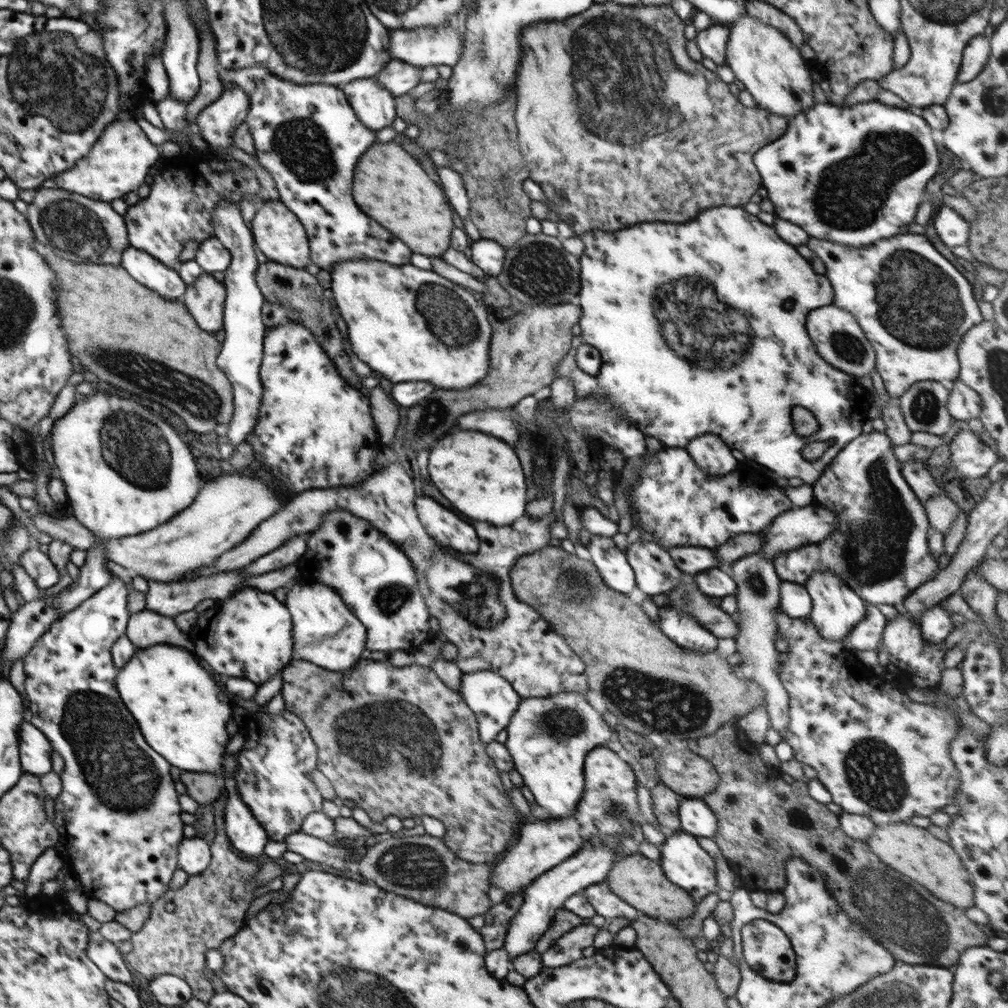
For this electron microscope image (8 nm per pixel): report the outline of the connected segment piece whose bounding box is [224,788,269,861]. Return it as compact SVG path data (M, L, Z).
M237 788L228 792L225 802L224 831L228 835L233 850L240 856L253 861L264 854L264 846L269 841L267 832L258 824L248 805L241 799Z

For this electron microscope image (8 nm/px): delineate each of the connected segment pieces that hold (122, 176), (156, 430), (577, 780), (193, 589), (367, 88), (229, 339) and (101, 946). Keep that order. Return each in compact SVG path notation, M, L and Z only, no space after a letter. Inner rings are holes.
M116 119L111 122L94 143L94 150L86 154L86 160L78 160L78 166L66 170L62 176L56 176L58 188L68 192L78 192L92 200L114 200L122 198L128 192L138 190L144 184L148 170L161 156L160 146L154 145L132 119Z
M99 389L94 390L88 397L78 396L76 399L74 406L62 418L47 422L45 428L49 429L47 432L51 434L52 454L69 498L69 512L101 542L86 551L87 557L84 566L79 568L78 579L61 593L51 596L51 603L60 619L104 588L113 577L104 563L109 560L102 545L104 539L134 536L168 522L190 506L202 486L197 460L190 453L191 444L187 443L173 426L166 424L160 414L136 404L130 398L120 398L106 391L100 392Z
M570 691L546 698L522 698L505 729L507 739L504 746L511 754L515 770L522 775L524 784L534 795L535 802L552 811L554 817L572 816L578 810L576 805L584 794L584 762L587 754L594 748L606 746L613 738L602 714L592 708L582 693Z
M228 570L226 572L217 572L216 574L212 574L211 576L199 576L198 578L192 579L192 580L178 580L178 581L170 581L170 582L152 581L152 582L149 583L149 588L145 592L145 595L146 595L145 609L150 610L152 612L156 612L158 614L161 614L161 615L164 615L164 616L167 616L167 617L172 617L173 618L173 616L176 616L177 614L182 614L183 612L190 612L190 610L195 610L196 606L198 606L198 604L200 604L200 602L202 602L202 600L206 600L207 598L226 599L228 597L230 597L232 595L232 593L236 592L236 586L238 586L238 584L243 582L246 577L251 577L251 576L245 576L245 574L239 574L239 570Z
M375 77L353 80L345 84L342 89L360 122L370 130L382 130L386 126L391 126L395 121L397 117L394 106L395 96L389 90L382 88Z
M222 200L218 203L215 211L212 211L212 220L215 237L231 252L231 263L224 272L224 288L226 288L226 299L224 299L223 328L225 331L222 350L218 353L218 368L225 372L228 380L233 386L234 414L228 425L228 432L224 441L233 446L247 440L247 436L253 432L260 415L260 405L262 405L264 387L259 375L261 362L263 359L263 339L266 327L262 323L262 306L265 303L264 294L256 284L256 271L258 271L258 260L256 259L256 246L251 227L242 216L239 203Z
M89 930L86 954L108 979L124 984L132 982L132 969L118 950L118 944L104 939L98 930Z

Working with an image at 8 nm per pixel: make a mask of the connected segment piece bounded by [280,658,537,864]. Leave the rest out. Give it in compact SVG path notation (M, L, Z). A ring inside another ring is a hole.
M293 658L288 666L281 670L281 695L285 700L286 710L294 713L307 726L310 736L317 747L317 769L328 777L338 797L352 800L353 804L360 806L374 822L382 822L386 817L396 816L400 820L414 816L428 815L438 819L444 824L445 835L443 841L447 847L455 852L460 858L476 863L491 863L497 854L504 851L504 847L511 839L514 832L522 832L525 824L536 822L534 816L523 820L518 813L508 792L501 782L499 771L494 762L486 753L485 745L479 739L478 721L474 711L465 703L463 696L453 688L446 686L431 667L410 665L395 667L388 660L376 661L374 659L358 659L358 662L349 670L336 672L319 666L310 661Z

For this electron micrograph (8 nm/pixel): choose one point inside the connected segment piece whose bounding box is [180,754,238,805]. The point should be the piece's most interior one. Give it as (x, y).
(204, 788)

